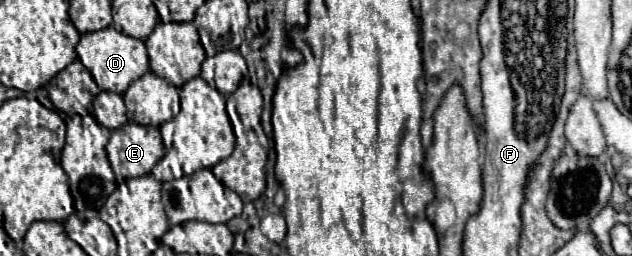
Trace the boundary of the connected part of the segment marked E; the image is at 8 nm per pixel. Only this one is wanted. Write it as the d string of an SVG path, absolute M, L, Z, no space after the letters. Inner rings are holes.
M134 121L124 125L124 129L112 131L106 151L118 179L148 175L164 157L160 129L136 125Z

